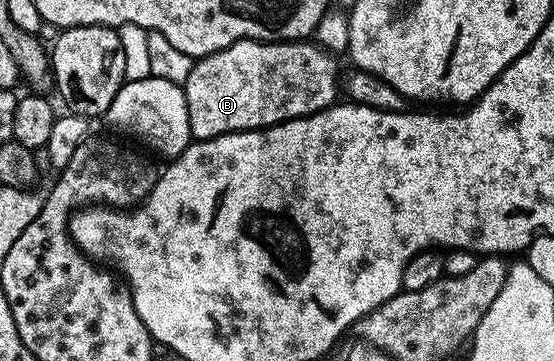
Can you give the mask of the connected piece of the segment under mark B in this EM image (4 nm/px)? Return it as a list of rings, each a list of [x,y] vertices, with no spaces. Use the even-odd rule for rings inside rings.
[[[239,41],[222,51],[212,53],[208,57],[201,57],[193,64],[187,81],[184,82],[184,94],[186,95],[186,107],[190,111],[190,131],[197,141],[208,141],[212,137],[221,137],[227,133],[245,133],[248,129],[262,129],[270,125],[277,125],[283,121],[289,121],[295,117],[305,117],[311,113],[317,113],[328,108],[337,100],[336,97],[336,65],[325,50],[315,43],[302,41],[278,41],[269,43],[267,41]]]

